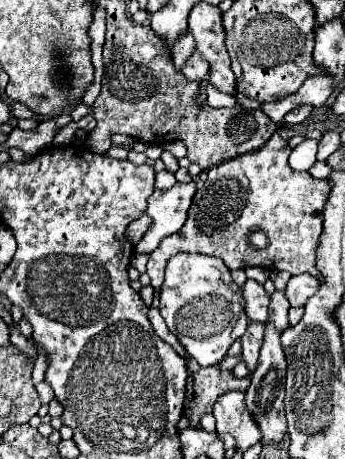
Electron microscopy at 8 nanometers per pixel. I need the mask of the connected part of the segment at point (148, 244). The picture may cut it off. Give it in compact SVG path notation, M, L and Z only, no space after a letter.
M177 182L171 190L155 190L149 196L147 214L151 216L151 226L135 246L135 252L151 254L165 236L181 230L195 190L195 182Z

